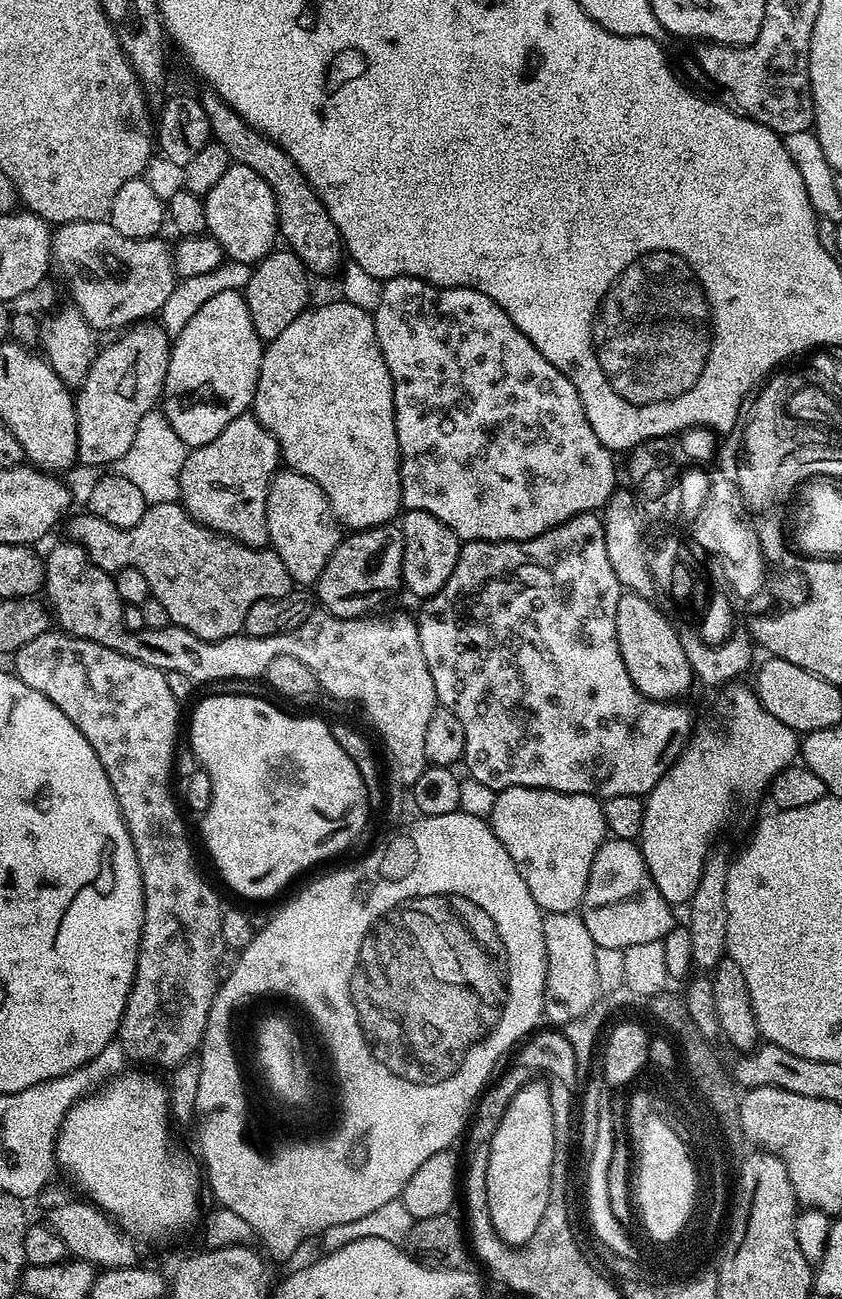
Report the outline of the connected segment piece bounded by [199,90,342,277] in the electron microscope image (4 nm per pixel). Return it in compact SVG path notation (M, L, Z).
M211 90L205 91L205 93L205 96L201 95L199 97L199 101L200 105L206 110L206 118L210 122L212 140L217 144L226 146L226 150L233 162L242 166L250 166L250 170L254 170L254 174L258 174L262 178L262 182L266 182L270 186L270 190L274 194L274 202L276 203L278 232L282 237L283 243L284 240L288 243L285 244L287 251L293 252L313 277L328 276L336 267L337 271L342 264L342 259L340 260L342 243L338 234L338 226L334 226L326 206L322 206L318 194L308 185L308 179L302 174L302 170L298 170L298 166L294 166L292 159L273 140L266 138L258 130L254 130L254 126L246 123L221 96L216 95Z

